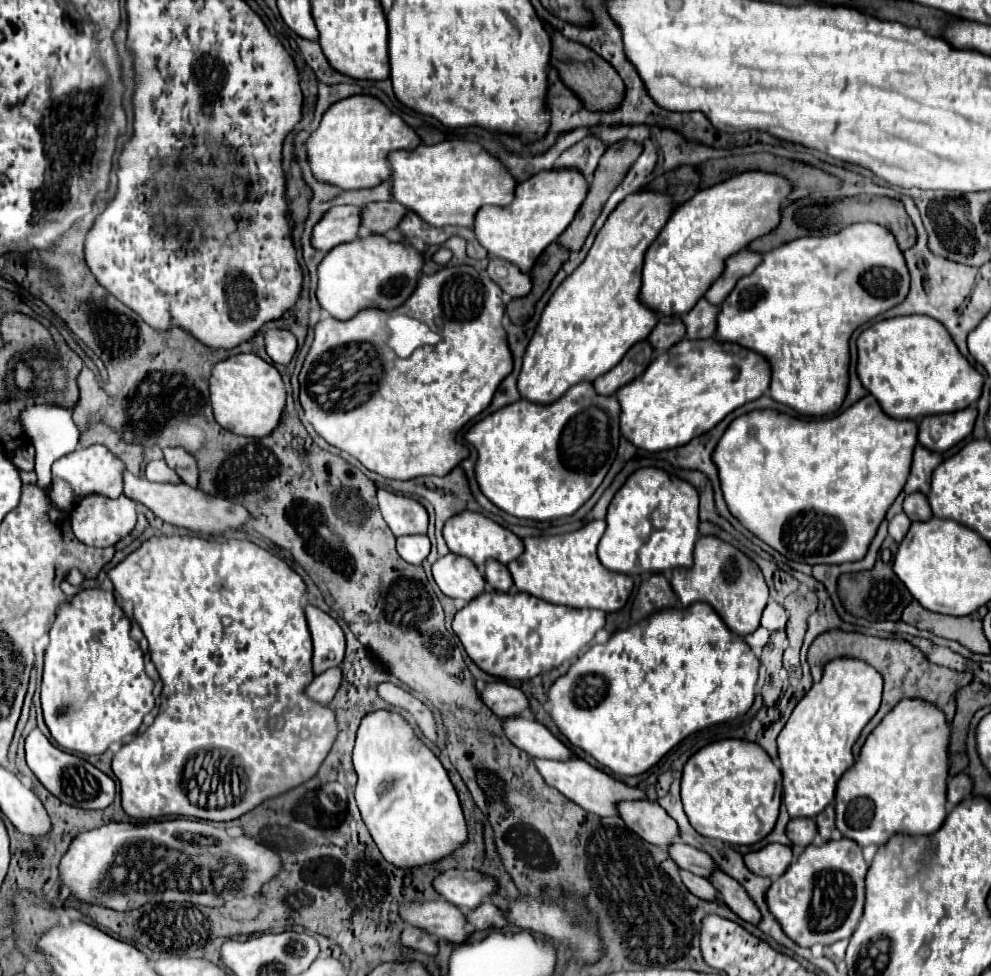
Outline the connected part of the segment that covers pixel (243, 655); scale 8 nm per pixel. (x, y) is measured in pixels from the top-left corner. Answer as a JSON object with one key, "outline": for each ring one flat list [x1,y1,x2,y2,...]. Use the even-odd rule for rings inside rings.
{"outline":[[151,537,149,541,145,541,141,545,141,549,137,549,129,557,125,557,125,561,121,561,117,567,113,567,109,579,113,581,115,591,123,599,133,601,135,619,137,619,143,635,149,641,151,661,157,667,159,677,163,681,161,705,159,705,159,713,157,713,153,725,147,727,145,733,135,735,133,741,125,743,119,749,119,753,113,757,111,767,113,767,115,777,119,779,121,807,129,817,157,819,157,817,165,817,165,815,185,815,185,817,197,817,197,819,207,819,207,821,233,821,233,819,253,811,263,801,267,801,275,795,283,795,283,791,291,791,291,787,297,787,299,783,305,783,307,779,315,777,315,773,319,771,323,759,331,751,333,741,337,737,337,719,335,719,335,713,327,705,319,705,317,701,313,701,305,695,307,685,315,677,313,669,311,669,311,635,309,635,309,627,305,623,305,613,303,613,303,605,301,605,301,595,305,595,305,583,285,561,281,561,279,557,267,553,265,549,261,549,249,541,229,539,229,541,219,543,219,541,203,539,203,537],[201,749,205,749,205,751,225,749,231,753,231,757,237,759,239,767,243,767,243,771,247,775,247,791,243,793,243,799,235,807,210,809,189,803,185,791,181,789,183,767,189,761,189,757]]}

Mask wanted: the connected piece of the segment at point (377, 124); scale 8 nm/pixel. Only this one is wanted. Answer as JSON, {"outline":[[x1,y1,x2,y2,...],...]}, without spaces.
{"outline":[[351,95,325,111,319,129,307,139,307,153,311,171,319,181,343,189,365,189,391,179,391,165,387,163,391,149,415,149,419,143,415,129,389,111,381,99]]}

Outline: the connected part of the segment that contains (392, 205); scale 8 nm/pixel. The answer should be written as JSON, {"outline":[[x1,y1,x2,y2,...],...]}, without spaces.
{"outline":[[385,201,385,203,369,203,363,207,363,225,373,233,387,233,389,229,397,229,397,213,403,219,407,209,401,203]]}

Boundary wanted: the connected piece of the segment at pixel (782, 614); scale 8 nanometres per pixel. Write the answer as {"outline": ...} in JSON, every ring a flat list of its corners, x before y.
{"outline":[[769,601,761,617,761,627,769,631,779,631,785,629,785,623,787,623,787,611,777,601]]}

